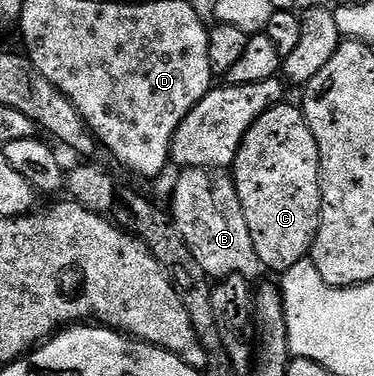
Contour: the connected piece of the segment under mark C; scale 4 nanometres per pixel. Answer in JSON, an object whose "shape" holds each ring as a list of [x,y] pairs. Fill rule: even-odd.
{"shape":[[[277,105],[271,107],[266,113],[262,113],[262,117],[258,117],[258,121],[254,121],[254,125],[246,133],[246,137],[242,141],[242,145],[236,154],[236,162],[234,164],[234,182],[237,189],[238,199],[241,201],[242,211],[245,213],[246,225],[250,229],[250,239],[254,243],[254,249],[260,258],[263,266],[268,271],[277,271],[283,273],[290,270],[294,265],[298,265],[298,261],[309,258],[312,242],[316,240],[316,234],[320,228],[320,154],[318,153],[318,145],[314,133],[310,133],[310,125],[306,121],[303,110],[299,106],[288,107],[289,105]]]}

